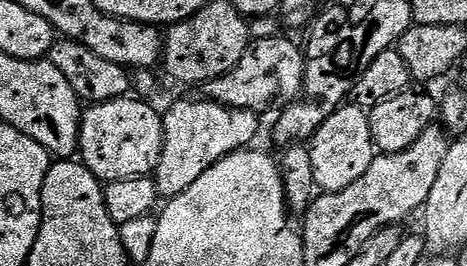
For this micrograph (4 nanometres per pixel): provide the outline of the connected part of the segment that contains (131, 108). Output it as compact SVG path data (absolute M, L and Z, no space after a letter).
M124 97L88 106L83 113L79 130L81 162L97 178L107 183L122 179L141 179L150 176L161 161L163 148L163 117L142 98Z

